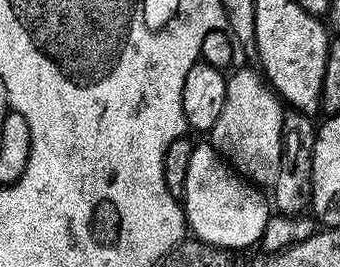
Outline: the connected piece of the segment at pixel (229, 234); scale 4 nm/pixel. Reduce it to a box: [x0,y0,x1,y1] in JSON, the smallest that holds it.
[182,142,270,250]

